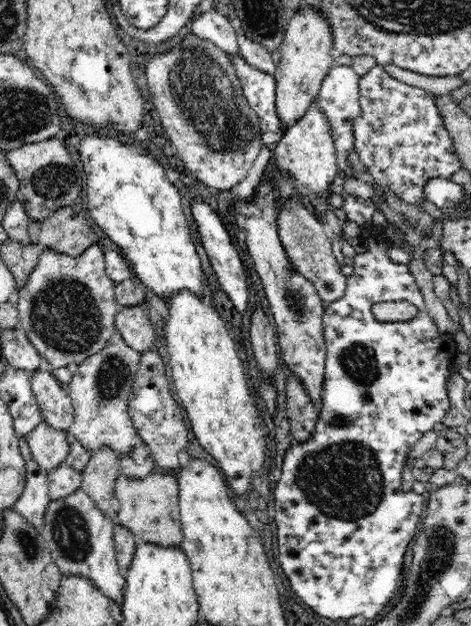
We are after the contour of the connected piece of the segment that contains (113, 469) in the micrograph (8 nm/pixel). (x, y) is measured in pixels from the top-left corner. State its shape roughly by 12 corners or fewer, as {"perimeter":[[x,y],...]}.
{"perimeter":[[102,447],[81,472],[81,488],[115,522],[119,453]]}

